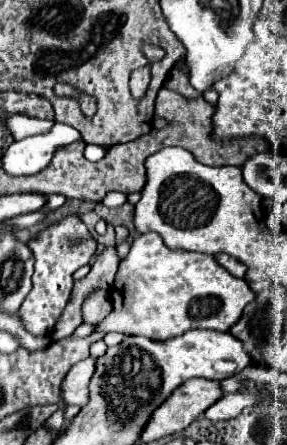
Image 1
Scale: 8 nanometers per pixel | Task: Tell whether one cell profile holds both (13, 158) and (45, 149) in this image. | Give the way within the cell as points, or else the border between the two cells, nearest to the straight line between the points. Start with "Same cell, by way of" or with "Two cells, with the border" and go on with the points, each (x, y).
Same cell, by way of (28, 150)

